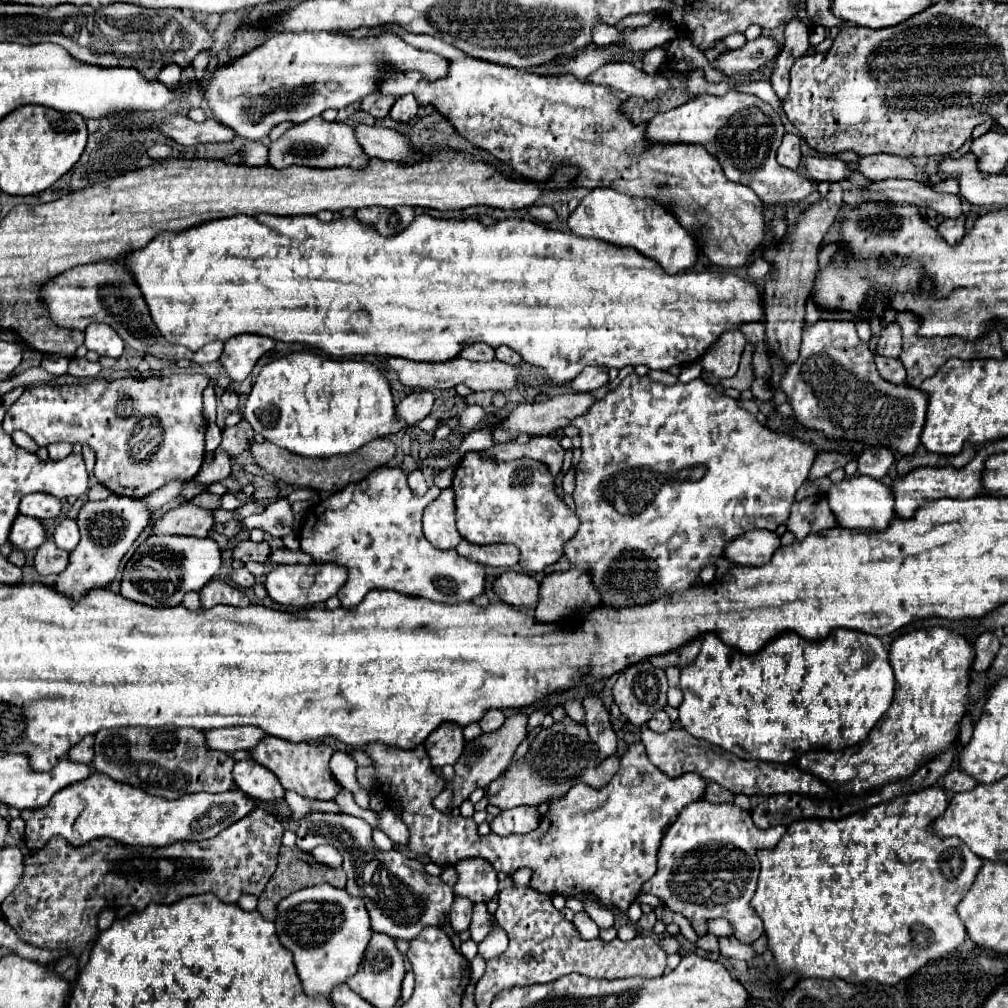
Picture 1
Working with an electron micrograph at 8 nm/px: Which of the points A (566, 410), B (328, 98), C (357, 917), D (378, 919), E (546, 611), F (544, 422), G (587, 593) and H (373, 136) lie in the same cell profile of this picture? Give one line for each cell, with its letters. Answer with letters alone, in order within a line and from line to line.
A F
B
C
D
E G
H

